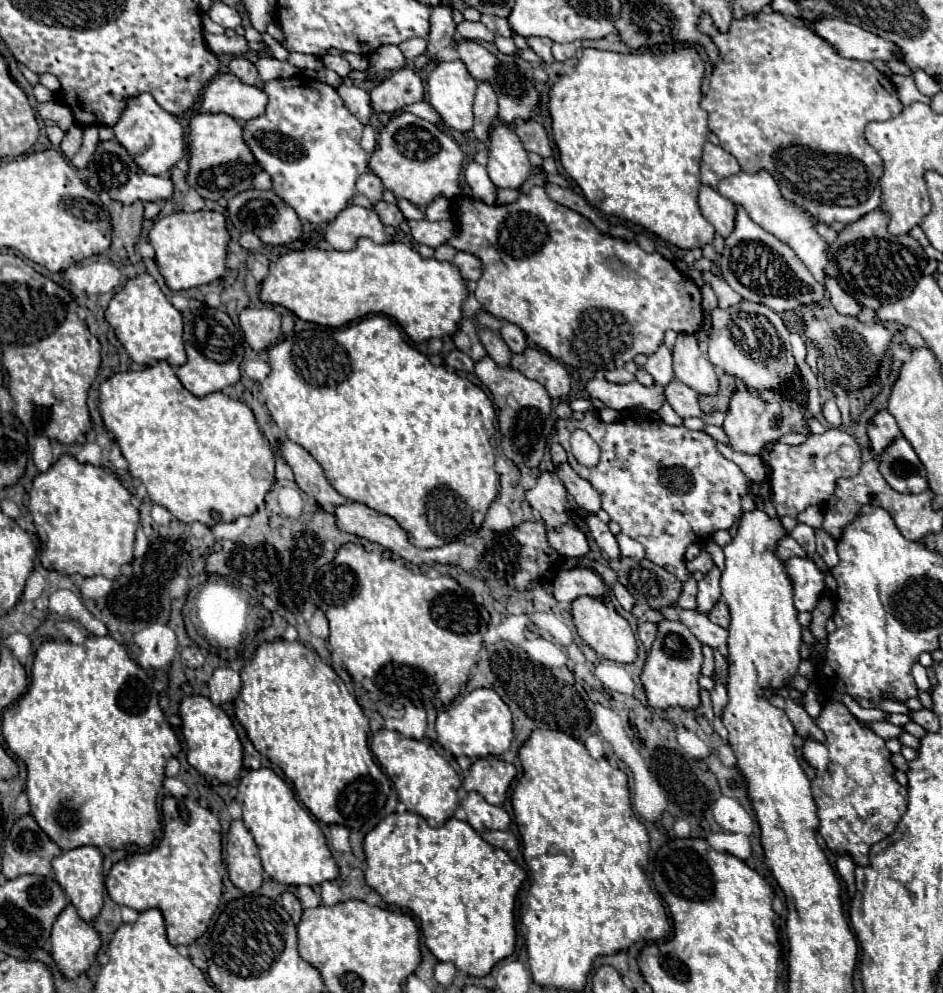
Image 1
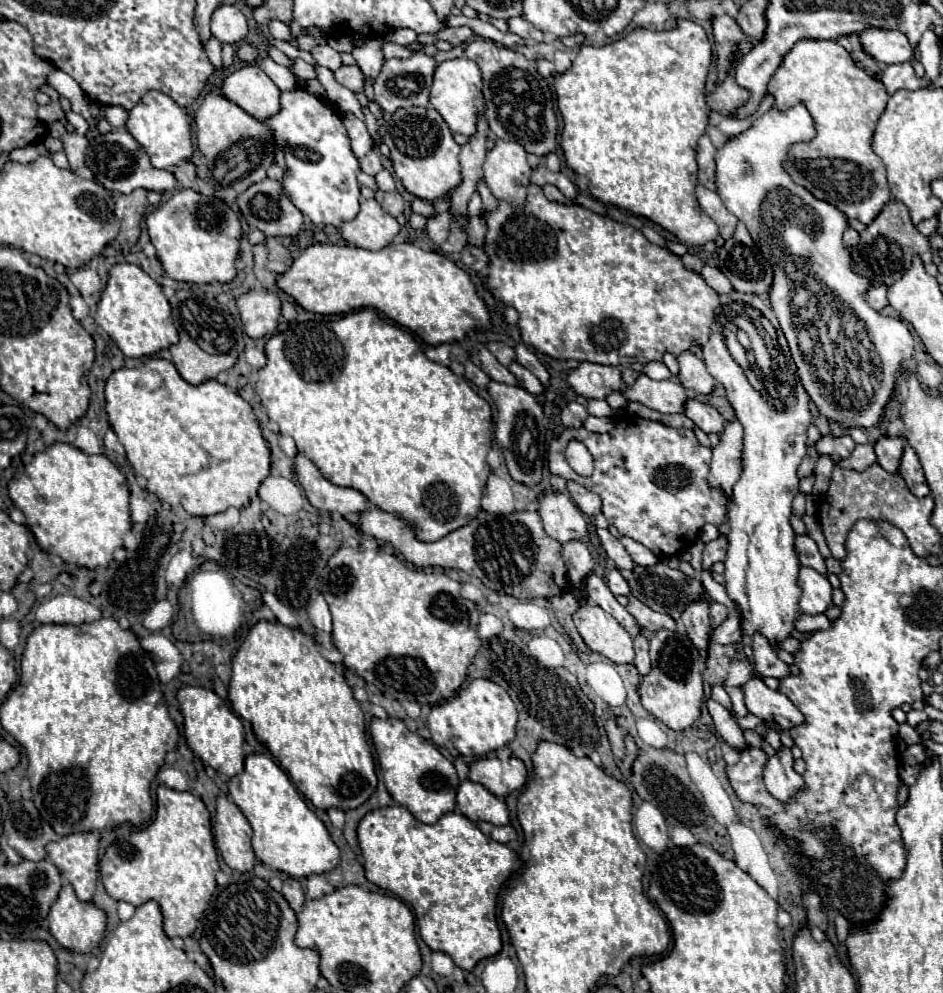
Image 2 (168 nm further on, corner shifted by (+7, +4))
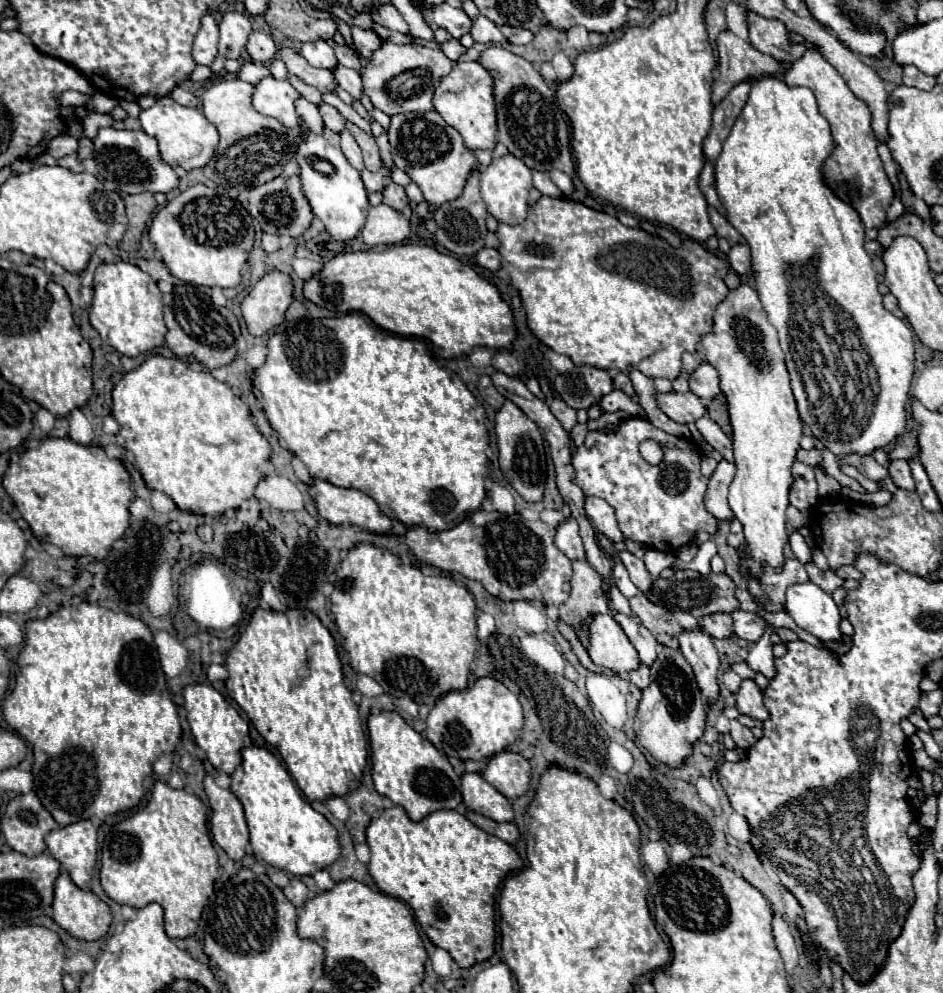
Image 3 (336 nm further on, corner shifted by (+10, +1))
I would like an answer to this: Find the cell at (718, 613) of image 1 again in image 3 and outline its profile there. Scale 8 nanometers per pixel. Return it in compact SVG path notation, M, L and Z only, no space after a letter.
M715 614L715 616L703 616L701 628L711 638L731 638L733 632L733 618L731 614Z

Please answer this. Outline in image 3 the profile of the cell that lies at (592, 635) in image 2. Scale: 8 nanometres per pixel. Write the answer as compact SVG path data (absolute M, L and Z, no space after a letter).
M597 614L589 624L589 656L597 666L617 674L639 668L641 660L635 646L611 614Z

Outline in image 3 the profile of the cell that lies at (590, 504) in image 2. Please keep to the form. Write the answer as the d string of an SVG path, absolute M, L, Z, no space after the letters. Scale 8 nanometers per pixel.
M589 496L585 500L585 510L587 510L587 516L593 522L593 526L599 532L603 532L609 540L613 540L613 542L623 542L625 540L623 532L619 532L619 524L615 520L615 510L605 500Z

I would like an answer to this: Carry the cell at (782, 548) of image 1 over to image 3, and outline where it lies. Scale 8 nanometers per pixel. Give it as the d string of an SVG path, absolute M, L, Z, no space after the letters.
M813 562L811 564L807 564L805 566L807 568L807 574L809 574L809 578L811 578L811 582L813 584L817 584L821 590L825 590L827 594L833 594L833 590L835 588L839 588L839 586L843 586L843 578L839 578L835 572L823 572L823 570L819 570Z

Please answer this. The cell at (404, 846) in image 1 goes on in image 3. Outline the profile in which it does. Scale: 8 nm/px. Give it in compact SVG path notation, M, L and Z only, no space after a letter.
M401 806L383 810L381 816L369 824L367 844L371 848L369 874L379 890L411 906L419 926L435 946L445 948L461 968L471 968L475 962L493 956L495 892L507 872L523 866L523 860L513 846L483 832L457 810L439 810L425 816L421 822L411 822Z

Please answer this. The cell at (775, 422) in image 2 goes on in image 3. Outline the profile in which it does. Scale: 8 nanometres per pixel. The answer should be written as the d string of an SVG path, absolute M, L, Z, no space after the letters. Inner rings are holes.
M741 284L739 288L731 290L729 296L717 305L710 333L703 336L701 348L707 356L707 362L715 366L721 376L721 390L727 398L733 426L737 474L729 488L729 506L735 518L745 528L745 550L751 556L741 562L741 570L745 576L753 574L755 578L759 578L761 562L779 568L785 560L785 510L789 506L789 488L793 482L791 464L795 462L795 452L799 450L803 422L799 418L797 404L789 386L785 354L780 346L778 334L767 322L759 296L751 286ZM738 318L749 320L750 325L759 330L757 355L766 362L764 368L755 362L753 354L745 352L743 341L739 344L732 323Z

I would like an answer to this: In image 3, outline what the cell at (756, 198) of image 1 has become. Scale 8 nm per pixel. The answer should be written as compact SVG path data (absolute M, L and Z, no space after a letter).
M761 76L753 78L751 82L751 92L749 98L735 120L731 134L723 142L723 150L715 162L715 188L721 198L721 204L725 206L729 220L733 228L745 238L745 242L751 248L751 264L753 264L753 276L755 276L755 286L761 298L761 304L767 312L767 320L777 328L781 348L785 352L785 362L787 370L791 374L791 388L793 396L797 402L799 418L811 428L813 438L817 438L829 452L833 452L839 458L845 458L849 454L859 454L859 456L871 456L877 448L885 448L891 444L895 438L905 434L907 426L907 412L905 404L909 400L909 388L913 380L913 362L915 362L915 346L913 346L913 332L911 328L895 318L889 310L883 306L883 296L877 290L877 274L873 270L871 258L863 248L865 242L865 228L851 204L843 204L827 184L823 184L823 164L827 156L835 150L835 140L831 136L829 122L819 114L817 110L817 100L815 94L809 88L799 88L799 86L787 86L781 78L775 76Z

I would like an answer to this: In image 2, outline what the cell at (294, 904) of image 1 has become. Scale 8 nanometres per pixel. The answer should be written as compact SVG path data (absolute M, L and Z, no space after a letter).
M286 879L284 881L284 887L282 887L282 891L280 891L284 897L286 897L286 901L288 901L288 905L296 911L296 913L300 913L302 911L302 905L304 905L304 891L302 891L302 885L296 881L296 879Z

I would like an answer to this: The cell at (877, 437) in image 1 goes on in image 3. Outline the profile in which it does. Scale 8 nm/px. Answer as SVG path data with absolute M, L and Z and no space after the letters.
M893 460L891 466L889 466L889 472L891 472L891 480L899 488L915 490L915 480L911 476L911 468L909 468L909 462L907 460Z

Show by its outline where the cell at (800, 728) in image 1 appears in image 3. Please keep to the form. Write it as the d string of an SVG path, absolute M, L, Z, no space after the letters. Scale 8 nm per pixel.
M743 680L739 686L739 692L735 694L737 698L737 710L753 720L767 720L769 712L763 706L763 694L757 688L757 684L753 680Z

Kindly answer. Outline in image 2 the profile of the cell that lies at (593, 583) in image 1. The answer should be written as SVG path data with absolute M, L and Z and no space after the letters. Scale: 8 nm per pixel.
M588 575L586 579L586 593L590 597L590 601L594 601L596 605L600 605L606 613L610 613L632 637L638 635L640 625L634 621L634 617L616 601L616 597L610 593L610 589L606 587L604 579L600 579L598 575Z

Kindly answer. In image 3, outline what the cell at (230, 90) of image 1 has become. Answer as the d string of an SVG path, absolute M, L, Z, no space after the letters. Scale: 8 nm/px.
M267 76L255 86L253 106L261 114L277 118L283 126L299 130L301 118L295 112L295 100L299 98L301 94L291 86L289 80L275 80L273 76Z

